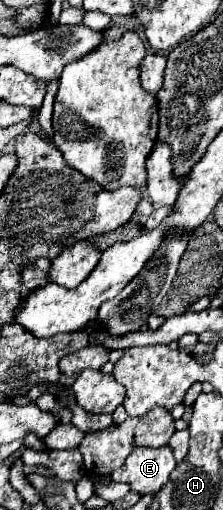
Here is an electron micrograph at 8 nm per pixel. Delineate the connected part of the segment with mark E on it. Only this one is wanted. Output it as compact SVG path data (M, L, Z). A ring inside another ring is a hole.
M138 448L126 462L112 472L114 482L128 482L134 492L156 494L170 480L172 470L176 468L174 450L164 448Z

